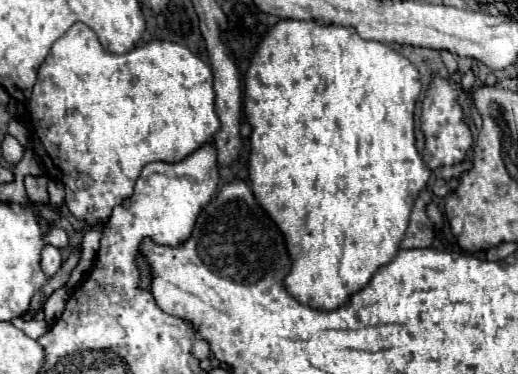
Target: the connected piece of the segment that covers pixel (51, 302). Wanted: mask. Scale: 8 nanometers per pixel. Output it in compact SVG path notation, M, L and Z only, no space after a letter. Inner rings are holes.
M56 291L50 295L50 299L44 303L44 315L46 315L46 323L52 325L60 319L62 311L64 311L64 303L66 303L66 291Z

